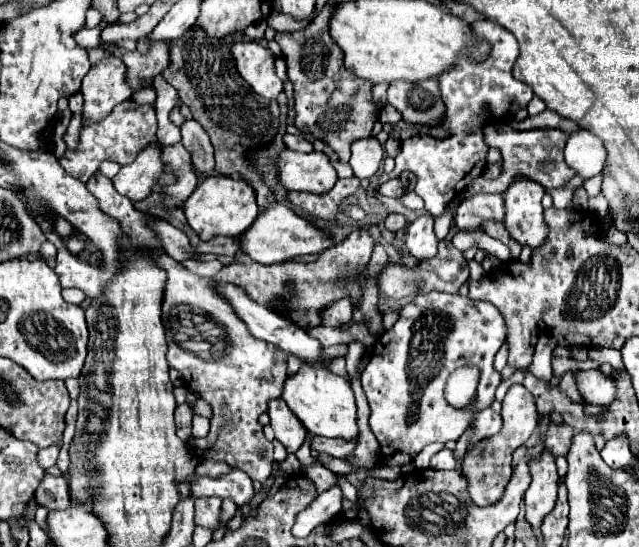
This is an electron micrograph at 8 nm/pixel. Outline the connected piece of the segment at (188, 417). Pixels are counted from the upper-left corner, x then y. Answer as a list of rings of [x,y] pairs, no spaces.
[[[184,403],[178,405],[174,411],[174,421],[176,421],[176,433],[182,441],[186,441],[190,437],[190,429],[192,429],[192,409]]]

